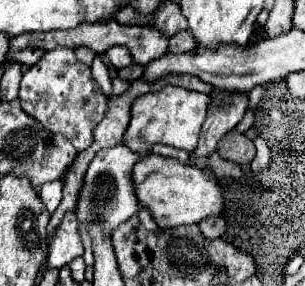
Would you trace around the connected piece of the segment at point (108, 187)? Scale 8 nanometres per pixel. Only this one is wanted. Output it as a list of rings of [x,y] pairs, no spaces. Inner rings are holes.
[[[117,144],[113,148],[103,148],[101,152],[97,152],[97,156],[91,160],[87,174],[83,178],[83,186],[79,192],[79,200],[77,200],[77,220],[79,220],[79,232],[83,238],[83,246],[85,246],[85,264],[93,266],[95,264],[95,254],[93,254],[93,238],[89,234],[91,226],[95,222],[101,224],[103,236],[111,236],[115,228],[119,228],[123,222],[127,222],[131,216],[135,216],[141,210],[141,204],[135,196],[135,188],[133,188],[133,180],[131,180],[131,170],[133,164],[139,162],[141,156],[137,152],[131,152],[127,146]]]

